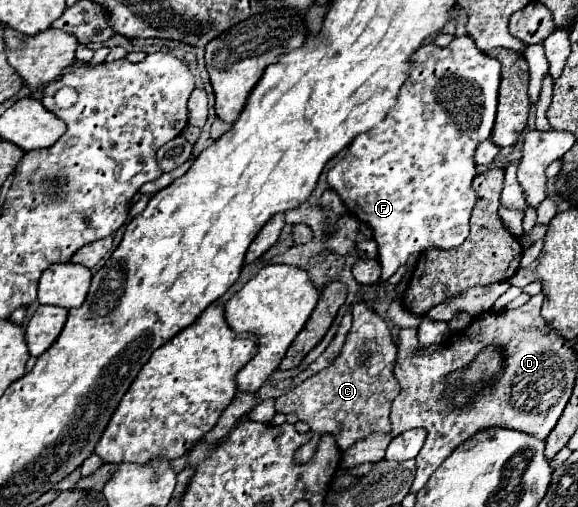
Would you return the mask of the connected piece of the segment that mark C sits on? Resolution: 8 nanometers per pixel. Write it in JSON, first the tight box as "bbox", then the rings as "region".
{"bbox":[276,304,400,450],"region":[[[354,304],[352,308],[352,328],[346,342],[334,362],[320,370],[318,374],[306,378],[294,390],[276,398],[276,412],[294,412],[302,422],[306,422],[316,436],[340,428],[336,432],[336,442],[342,450],[348,450],[358,440],[382,432],[390,432],[390,404],[400,392],[400,384],[394,376],[396,362],[396,342],[390,334],[388,324],[366,304]]]}

